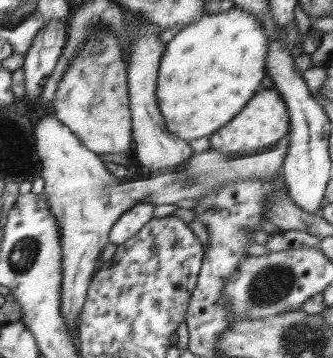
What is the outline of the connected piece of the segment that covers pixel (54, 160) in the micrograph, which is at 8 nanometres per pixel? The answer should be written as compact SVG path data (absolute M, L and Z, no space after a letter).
M51 112L43 113L33 124L34 139L36 139L37 155L41 160L41 177L44 179L44 196L51 207L52 214L55 215L56 222L59 223L59 231L62 234L63 245L63 286L62 286L62 311L67 320L67 327L71 335L75 336L74 322L78 314L82 314L87 300L88 290L94 278L94 272L98 268L98 258L100 250L106 246L108 232L111 232L115 222L123 216L127 210L141 202L150 202L154 206L175 204L184 198L198 198L207 195L210 191L215 193L216 189L223 188L227 182L236 179L256 179L261 181L276 181L282 176L281 164L285 159L287 148L290 146L290 134L281 141L270 147L266 152L260 154L240 154L224 153L210 148L202 153L193 155L176 169L166 170L161 174L145 176L145 179L133 180L130 182L119 181L105 165L105 161L100 159L97 153L88 150L83 146L82 140L74 134L74 131L67 127L60 119L57 119Z

